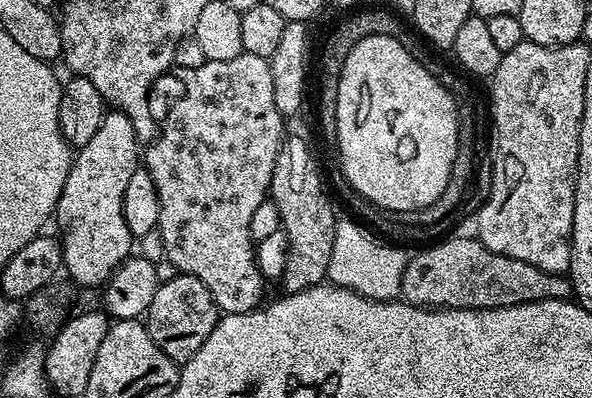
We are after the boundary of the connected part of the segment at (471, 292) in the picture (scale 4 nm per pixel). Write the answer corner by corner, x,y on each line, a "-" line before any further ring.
471,237
448,238
445,242
436,242
433,246
418,251
416,255
413,253
402,272
399,297
411,306
445,310
493,310
538,300
550,300
551,298
568,300
573,297
571,281
565,275
542,272
542,268
534,268
534,264
526,264
526,260
514,260
498,252
490,252
490,248
481,244
479,237

